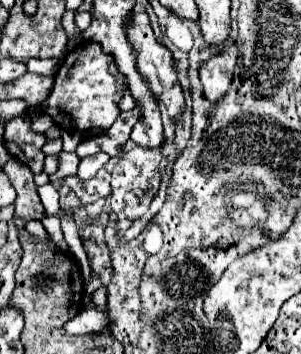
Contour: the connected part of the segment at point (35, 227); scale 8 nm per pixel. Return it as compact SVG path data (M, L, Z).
M30 220L25 224L24 229L31 235L36 236L39 241L51 241L51 237L49 237L49 233L43 227L41 221Z

